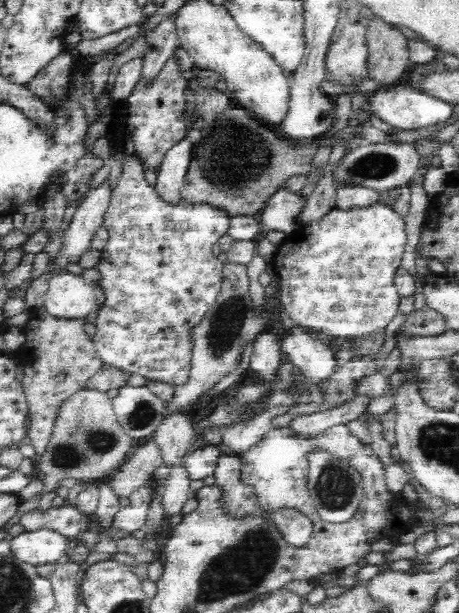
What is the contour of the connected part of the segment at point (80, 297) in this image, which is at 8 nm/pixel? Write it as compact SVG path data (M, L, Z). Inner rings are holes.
M68 271L49 279L43 305L59 319L85 319L97 307L93 284Z

